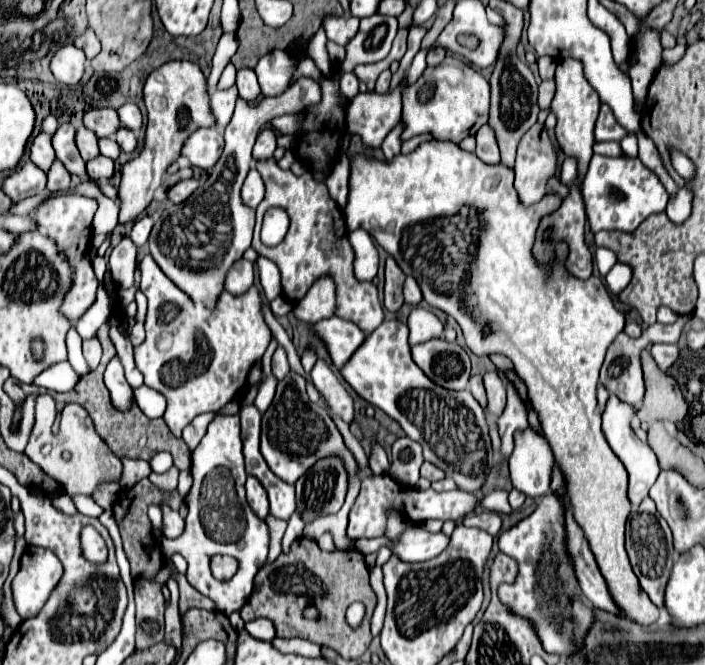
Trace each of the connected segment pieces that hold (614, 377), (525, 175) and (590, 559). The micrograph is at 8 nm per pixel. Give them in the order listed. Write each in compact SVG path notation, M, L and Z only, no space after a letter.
M619 333L611 347L607 349L599 383L623 403L639 405L639 401L643 399L645 385L643 371L639 365L639 353L645 347L647 347L645 335L633 339L625 333Z
M543 125L531 127L519 143L515 189L523 205L533 205L547 193L547 179L557 173L557 147Z
M565 503L565 547L567 547L567 553L571 557L573 571L575 571L575 577L579 581L583 595L595 607L605 609L605 611L615 613L615 615L621 615L619 609L615 609L615 605L611 601L607 583L603 581L603 575L599 573L595 557L589 549L589 543L581 531L581 527L573 519L573 511L567 507L567 503Z

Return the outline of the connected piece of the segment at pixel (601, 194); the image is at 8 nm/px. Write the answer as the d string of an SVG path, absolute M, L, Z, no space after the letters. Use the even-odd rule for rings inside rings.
M593 157L583 181L583 197L591 233L603 229L635 231L645 217L665 211L667 205L667 191L655 173L651 173L639 159L629 157Z

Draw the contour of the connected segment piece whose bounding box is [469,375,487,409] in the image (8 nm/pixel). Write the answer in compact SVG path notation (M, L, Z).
M479 375L471 377L469 381L469 391L473 393L473 397L477 397L477 401L481 403L483 409L487 409L487 397L485 397L485 389L483 389L483 379Z

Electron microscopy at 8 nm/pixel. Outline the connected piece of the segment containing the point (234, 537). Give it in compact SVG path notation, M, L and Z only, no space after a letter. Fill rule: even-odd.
M239 415L215 417L209 423L205 437L191 453L193 485L185 497L189 509L185 531L173 541L159 541L163 553L181 553L187 559L187 581L201 595L209 597L217 605L217 611L223 615L231 615L247 603L253 591L253 577L265 565L269 551L267 523L259 519L249 505L245 505L243 489L247 475L243 467L243 443L239 433ZM215 555L235 557L239 561L239 575L233 575L229 581L217 581L209 569L211 557Z

